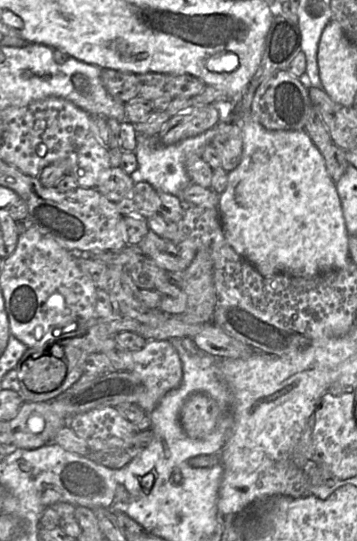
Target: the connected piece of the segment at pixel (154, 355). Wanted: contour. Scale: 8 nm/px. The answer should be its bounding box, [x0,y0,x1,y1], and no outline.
[123,340,183,415]

